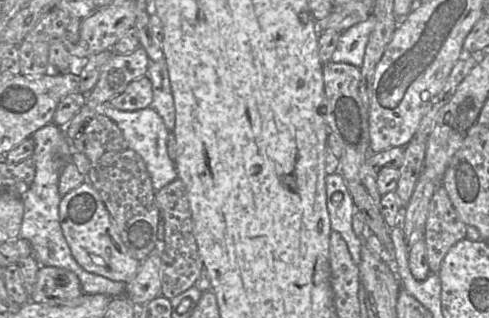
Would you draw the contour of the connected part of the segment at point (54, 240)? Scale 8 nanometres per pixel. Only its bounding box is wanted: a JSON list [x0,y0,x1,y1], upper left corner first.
[19,123,126,298]

